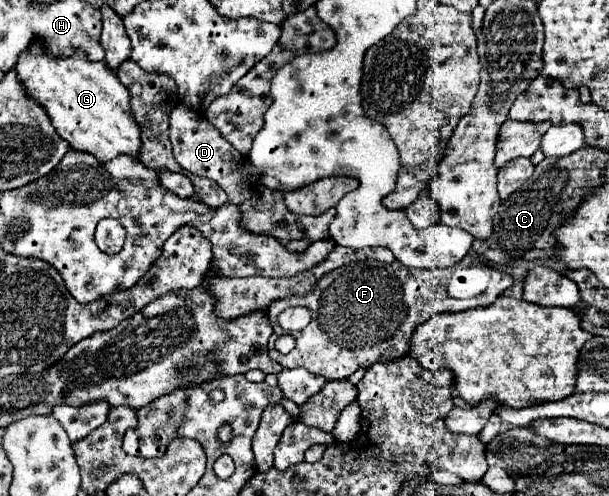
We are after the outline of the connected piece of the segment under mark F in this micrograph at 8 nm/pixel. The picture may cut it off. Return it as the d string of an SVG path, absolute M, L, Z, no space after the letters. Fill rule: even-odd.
M467 255L455 267L447 267L447 269L411 269L411 267L401 265L399 261L395 261L391 265L377 263L373 267L369 267L365 261L363 261L363 265L361 263L343 265L339 269L333 269L331 273L323 275L321 281L317 283L317 287L311 293L307 293L305 297L303 295L301 297L285 297L285 299L269 305L267 315L273 325L273 335L269 337L269 357L273 361L277 361L281 367L289 367L289 369L305 367L309 373L321 375L329 381L331 379L347 379L361 365L371 365L371 363L377 363L379 359L389 359L389 357L393 357L393 359L403 357L409 351L409 337L411 337L413 329L419 323L423 323L425 319L437 315L437 313L447 313L447 311L457 313L457 311L467 311L467 309L475 309L475 307L487 307L513 283L515 283L515 279L511 275L507 275L495 267L489 267L471 255ZM291 305L309 307L313 313L313 321L303 331L289 333L295 337L297 345L287 355L281 355L273 347L275 339L285 333L281 329L277 317L281 311L285 311Z

